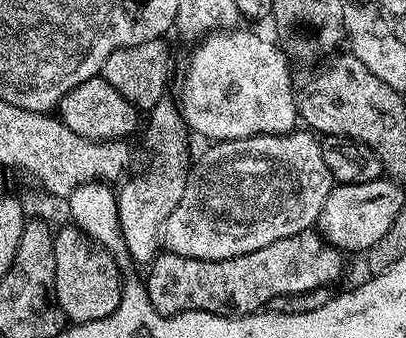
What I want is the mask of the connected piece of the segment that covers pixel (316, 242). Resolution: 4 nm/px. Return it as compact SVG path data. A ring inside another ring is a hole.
M316 230L300 232L291 238L279 238L279 242L271 242L271 246L263 246L263 250L251 250L251 254L237 256L233 260L200 260L187 258L165 250L148 265L149 277L144 277L145 295L151 298L151 306L164 316L177 316L181 312L210 312L220 316L248 316L251 312L262 311L275 298L280 296L304 296L316 292L319 288L329 288L345 272L346 253L334 248L322 238ZM172 276L173 288L181 300L169 300L161 304L161 287Z

